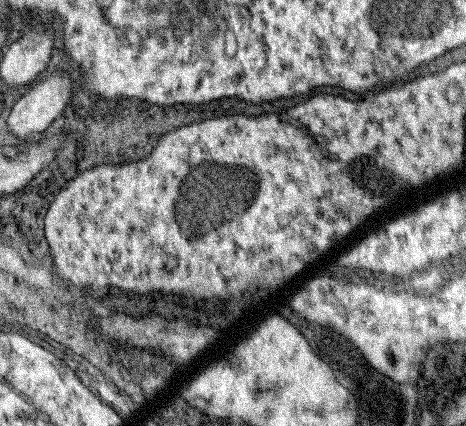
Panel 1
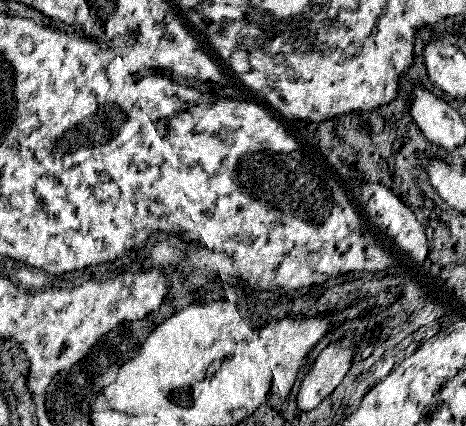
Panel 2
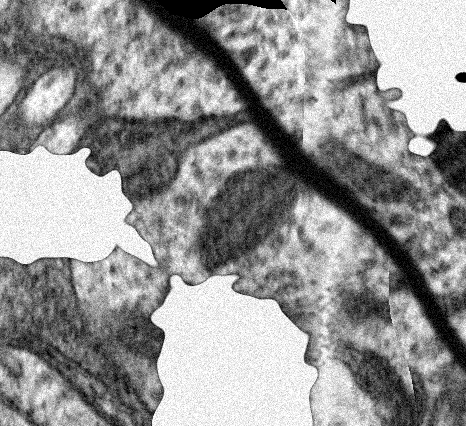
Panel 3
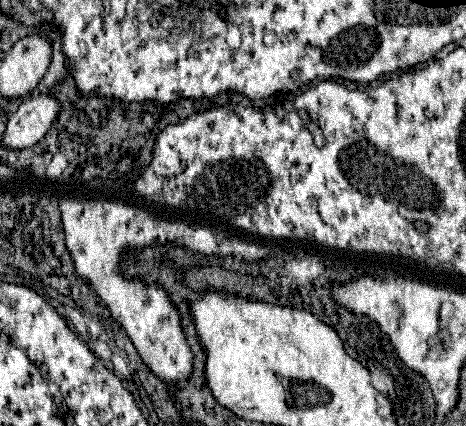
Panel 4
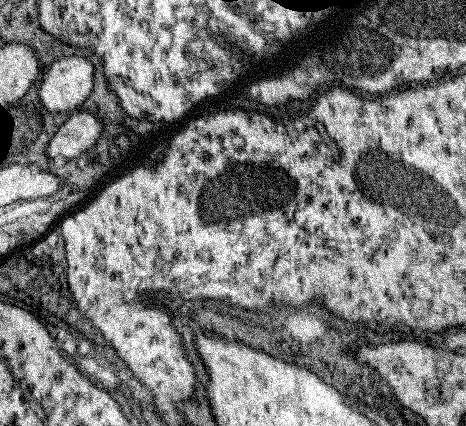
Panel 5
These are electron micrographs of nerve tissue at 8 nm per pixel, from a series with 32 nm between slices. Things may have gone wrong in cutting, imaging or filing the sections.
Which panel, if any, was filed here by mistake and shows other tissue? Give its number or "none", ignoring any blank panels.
none

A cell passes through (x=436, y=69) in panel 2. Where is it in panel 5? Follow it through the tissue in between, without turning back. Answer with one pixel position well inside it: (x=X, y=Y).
(x=69, y=82)

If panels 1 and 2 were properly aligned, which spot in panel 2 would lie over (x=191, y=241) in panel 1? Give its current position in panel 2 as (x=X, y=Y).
(x=319, y=225)

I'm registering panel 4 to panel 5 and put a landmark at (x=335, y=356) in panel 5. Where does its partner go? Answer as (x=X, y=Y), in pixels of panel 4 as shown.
(x=335, y=299)

